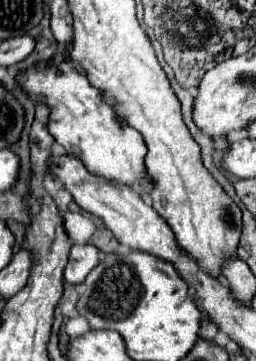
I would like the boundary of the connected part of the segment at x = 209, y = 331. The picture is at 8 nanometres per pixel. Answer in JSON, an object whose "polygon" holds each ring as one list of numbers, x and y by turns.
{"polygon":[[203,312,203,324,201,324,201,332,199,332,199,336,201,338,207,338,207,340,213,340,215,336,217,336,217,326,209,320,209,316]]}

